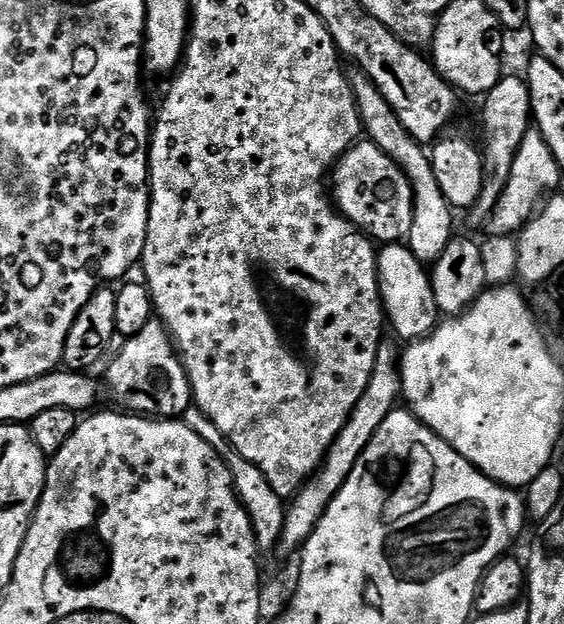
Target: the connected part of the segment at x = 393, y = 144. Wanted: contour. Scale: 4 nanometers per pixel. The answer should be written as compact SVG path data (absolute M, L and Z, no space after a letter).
M357 71L352 74L351 84L353 94L357 100L357 110L361 116L361 128L364 136L390 157L398 167L405 172L405 178L411 183L413 188L413 218L411 219L411 231L407 238L409 249L422 263L432 263L447 251L447 243L453 240L455 230L453 230L454 210L449 208L447 199L443 199L443 191L439 191L439 182L435 179L433 163L428 152L423 150L422 142L411 137L399 123L399 115L391 111L391 103L379 95L375 83L364 73Z

